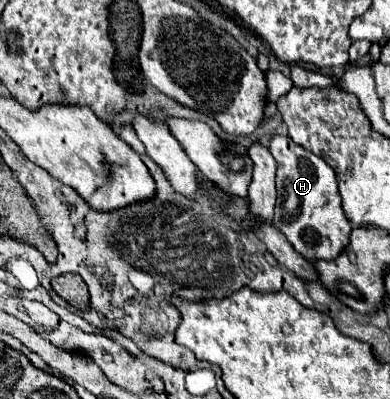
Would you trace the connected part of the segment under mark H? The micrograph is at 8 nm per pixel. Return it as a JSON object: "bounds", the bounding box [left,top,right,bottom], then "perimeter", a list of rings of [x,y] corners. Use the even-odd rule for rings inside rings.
{"bounds":[269,135,353,263],"perimeter":[[[275,135],[269,151],[277,161],[277,205],[273,225],[307,261],[315,263],[319,259],[335,259],[347,247],[349,233],[353,229],[341,207],[335,171],[321,161],[321,157],[295,145],[289,137]]]}

